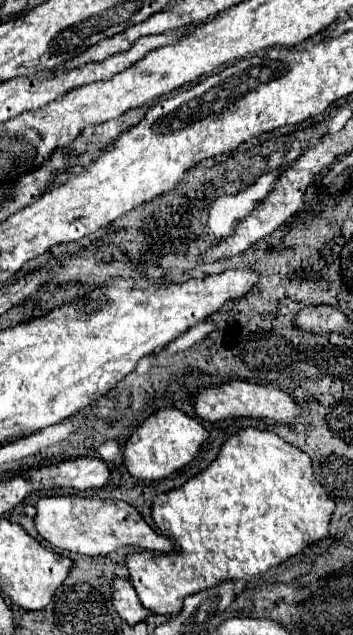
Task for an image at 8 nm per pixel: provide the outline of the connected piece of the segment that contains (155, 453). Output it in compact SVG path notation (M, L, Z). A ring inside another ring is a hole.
M175 408L159 410L155 416L147 418L129 438L125 446L125 466L129 474L139 480L165 480L189 462L193 462L201 454L207 438L209 430L199 424L197 418L191 418Z

